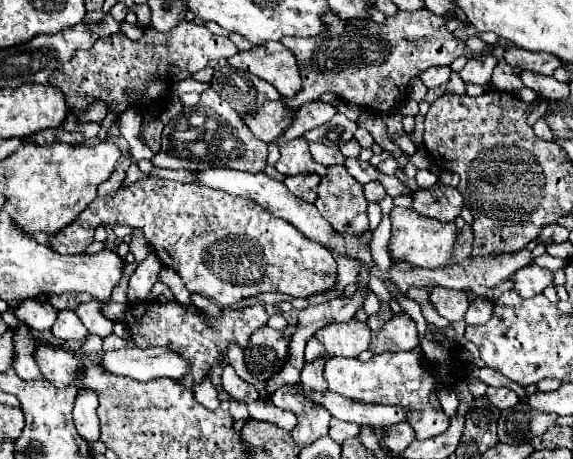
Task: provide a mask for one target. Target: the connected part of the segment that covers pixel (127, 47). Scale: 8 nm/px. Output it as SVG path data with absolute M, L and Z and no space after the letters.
M180 21L176 29L170 29L166 33L160 33L152 27L144 29L144 35L138 41L130 41L128 37L114 33L108 37L102 37L94 43L92 49L80 49L68 65L62 65L52 73L48 79L50 85L56 85L64 91L68 107L72 113L80 113L80 109L88 109L92 101L104 101L110 111L114 111L116 119L112 121L110 127L110 137L116 139L120 137L118 131L118 117L128 111L128 109L138 109L144 117L142 119L142 139L146 145L158 153L160 151L160 133L164 129L164 123L158 117L148 115L152 105L164 101L168 95L168 67L174 65L178 69L186 69L190 73L196 73L204 69L210 61L218 59L228 59L238 51L234 43L228 37L214 35L210 33L204 25Z

